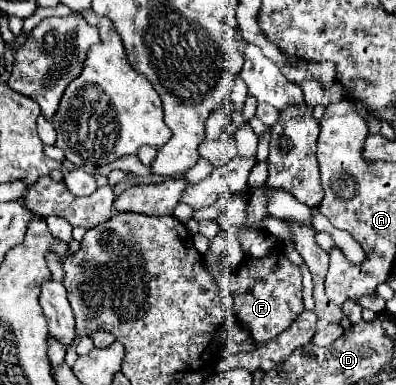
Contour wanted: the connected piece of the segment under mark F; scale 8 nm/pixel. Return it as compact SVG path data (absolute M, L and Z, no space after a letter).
M275 245L265 259L243 261L231 281L231 295L235 299L239 323L247 327L251 337L259 343L271 341L273 337L283 333L295 321L295 317L305 311L301 297L301 271L283 255L279 245Z

